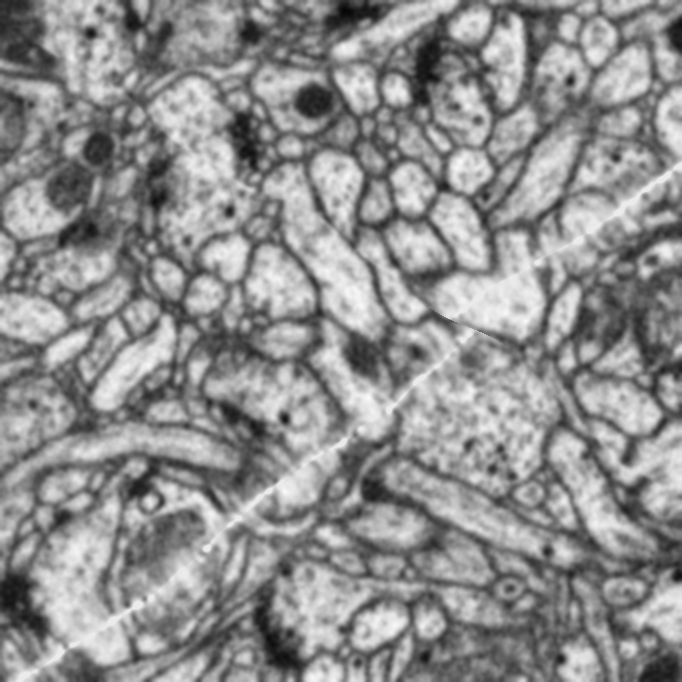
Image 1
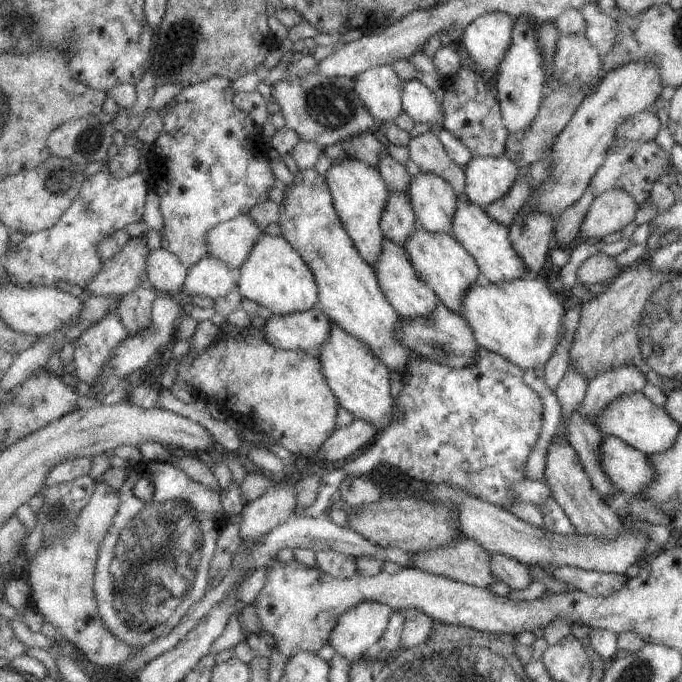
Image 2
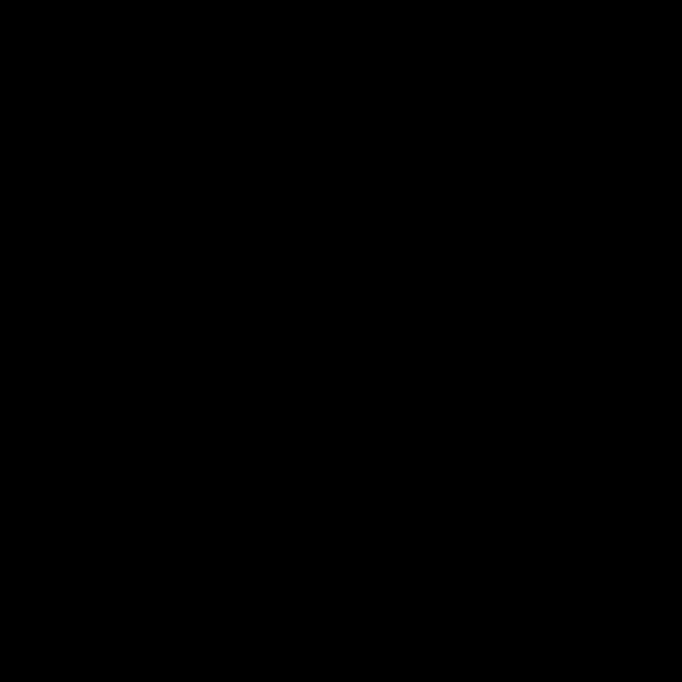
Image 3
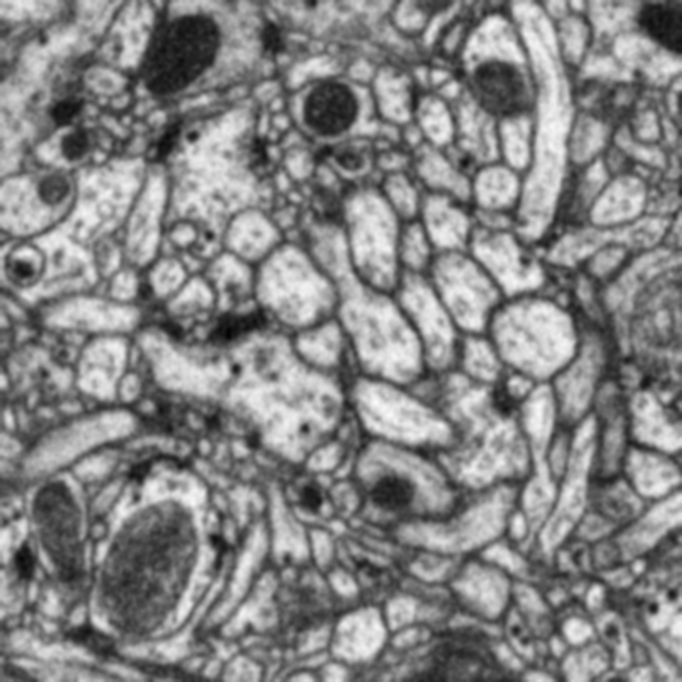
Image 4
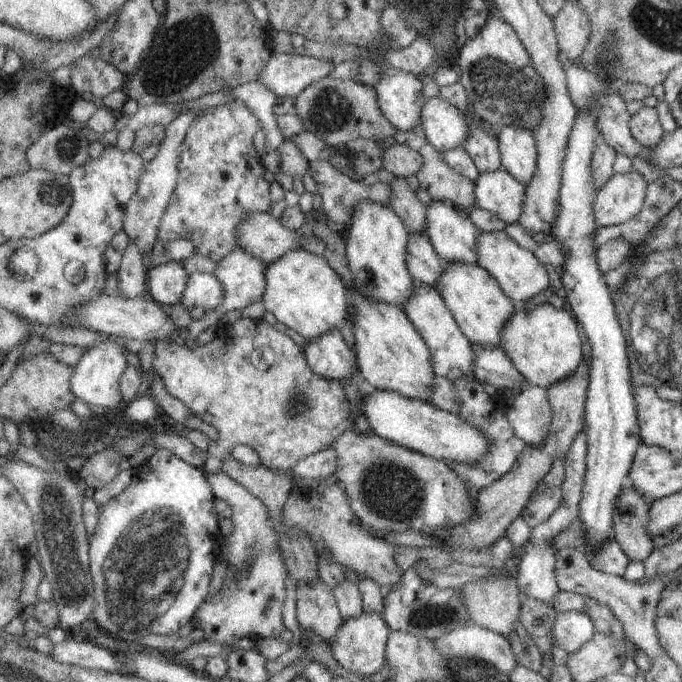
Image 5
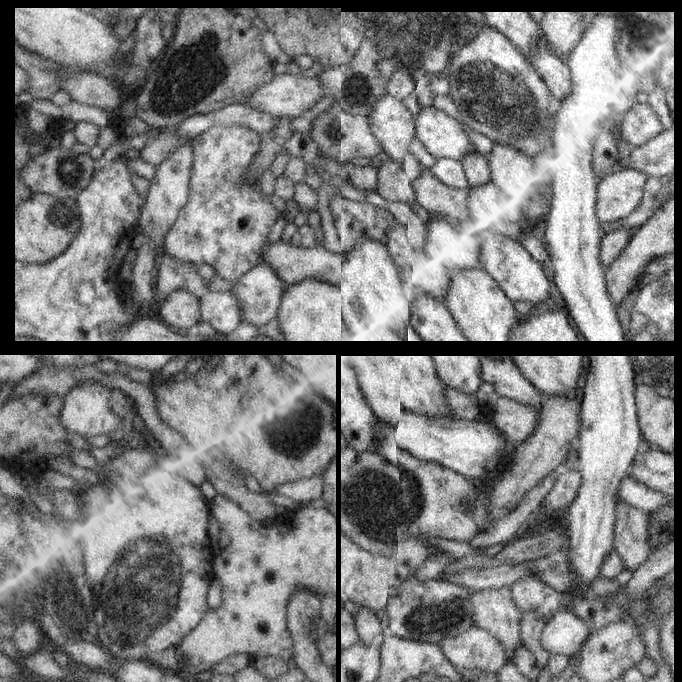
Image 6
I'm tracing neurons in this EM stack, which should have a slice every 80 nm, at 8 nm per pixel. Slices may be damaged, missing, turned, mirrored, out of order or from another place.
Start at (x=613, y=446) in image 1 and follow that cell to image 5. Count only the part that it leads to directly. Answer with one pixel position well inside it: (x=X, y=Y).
(x=656, y=473)

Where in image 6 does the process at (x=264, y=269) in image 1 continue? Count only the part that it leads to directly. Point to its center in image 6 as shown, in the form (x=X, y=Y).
(x=324, y=322)

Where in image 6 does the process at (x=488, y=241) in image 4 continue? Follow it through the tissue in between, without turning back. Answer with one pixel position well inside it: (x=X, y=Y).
(x=523, y=279)

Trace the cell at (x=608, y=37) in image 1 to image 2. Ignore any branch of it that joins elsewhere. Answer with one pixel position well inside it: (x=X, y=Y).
(x=602, y=30)

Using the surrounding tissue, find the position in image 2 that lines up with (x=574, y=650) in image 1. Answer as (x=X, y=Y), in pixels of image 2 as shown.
(x=558, y=646)

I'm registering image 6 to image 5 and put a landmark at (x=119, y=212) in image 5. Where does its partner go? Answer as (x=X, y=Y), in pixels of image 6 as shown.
(x=129, y=233)

